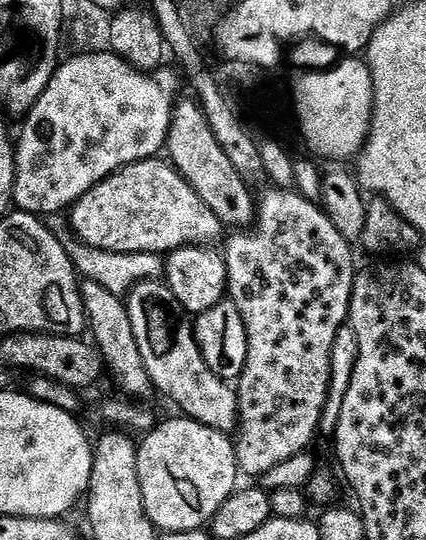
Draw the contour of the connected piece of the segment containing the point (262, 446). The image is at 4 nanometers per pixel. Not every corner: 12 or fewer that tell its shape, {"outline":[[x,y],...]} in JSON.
{"outline":[[268,187],[228,235],[249,355],[234,437],[252,478],[308,451],[352,245]]}

